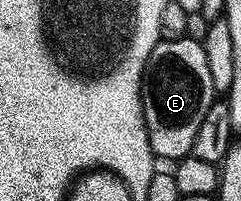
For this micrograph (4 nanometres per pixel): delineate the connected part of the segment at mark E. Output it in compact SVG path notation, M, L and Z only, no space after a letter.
M180 36L180 38L164 37L156 44L151 53L151 60L147 63L147 73L143 79L145 128L149 132L151 152L156 159L178 160L188 157L193 148L193 140L197 140L201 120L205 120L205 112L209 112L209 108L215 101L217 101L217 92L213 88L213 76L209 76L209 64L205 64L205 48L202 42Z

